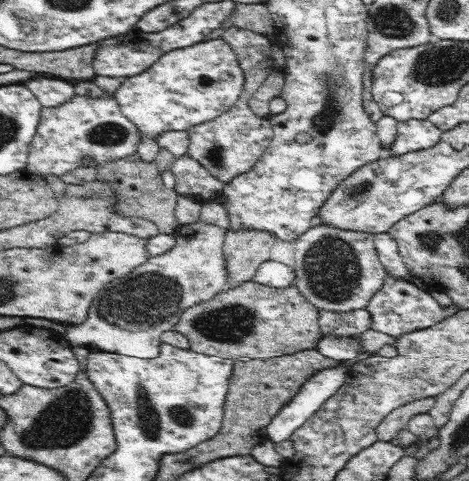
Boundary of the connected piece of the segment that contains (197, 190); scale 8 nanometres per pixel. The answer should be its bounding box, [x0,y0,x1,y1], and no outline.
[170,155,225,203]

